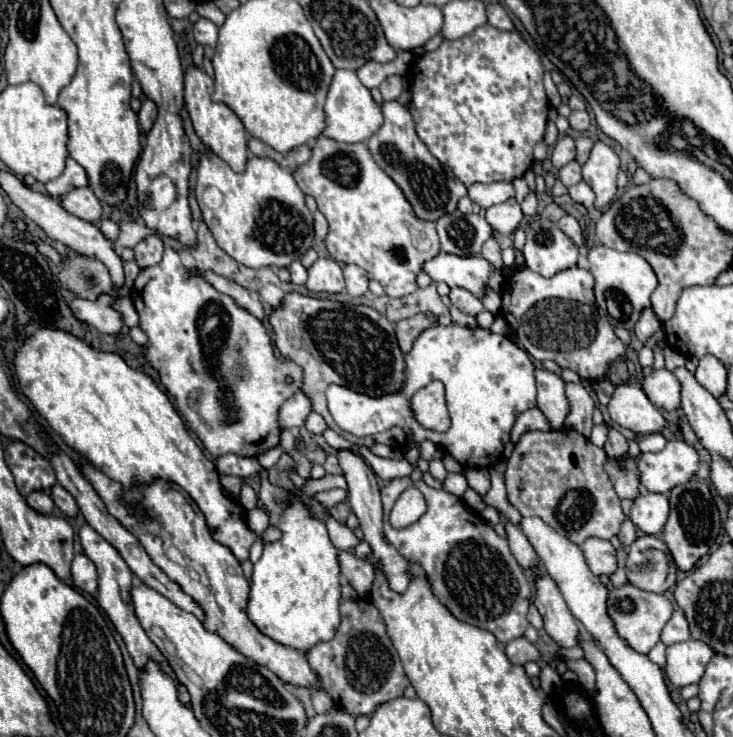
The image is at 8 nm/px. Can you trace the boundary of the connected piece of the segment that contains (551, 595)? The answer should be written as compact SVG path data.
M538 567L534 569L536 577L536 597L534 605L538 607L540 615L544 617L544 631L564 649L578 645L580 625L572 617L570 609L566 607L566 601L562 599L562 593L558 585L542 573Z

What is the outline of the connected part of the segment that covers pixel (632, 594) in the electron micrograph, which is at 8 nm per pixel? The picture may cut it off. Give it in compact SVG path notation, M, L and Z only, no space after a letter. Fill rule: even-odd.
M624 585L620 589L612 589L608 597L608 613L616 623L618 635L630 643L630 647L638 653L648 653L658 641L660 631L672 617L672 603L660 593L648 593L634 585Z

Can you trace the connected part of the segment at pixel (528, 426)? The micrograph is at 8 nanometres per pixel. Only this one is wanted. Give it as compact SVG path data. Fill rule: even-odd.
M532 407L524 413L520 413L520 417L516 419L514 423L514 429L512 429L512 443L518 443L518 439L526 433L526 431L548 431L550 429L550 423L548 419L544 417L544 413L538 409L538 407Z

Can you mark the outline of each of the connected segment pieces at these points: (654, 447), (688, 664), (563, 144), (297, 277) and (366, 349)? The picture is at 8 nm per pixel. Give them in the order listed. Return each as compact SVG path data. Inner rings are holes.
M660 433L642 435L642 437L636 437L636 441L638 441L638 447L640 447L642 451L652 451L652 453L662 451L664 445L666 445L666 437L660 435Z
M688 639L666 649L664 673L676 687L686 687L700 681L712 657L714 653L708 649L708 645L704 645L704 641Z
M562 135L552 149L552 165L556 169L564 167L568 161L572 161L576 157L576 143L570 135Z
M294 261L290 267L288 267L288 271L290 271L290 275L292 275L292 283L294 285L304 285L306 283L306 269L304 269L304 265L300 263L300 261Z
M288 293L280 309L270 315L270 325L276 333L276 347L284 359L294 361L302 367L302 391L312 399L314 411L320 413L328 427L338 435L358 445L372 445L374 437L354 437L342 431L328 407L324 391L330 383L344 385L370 397L382 397L384 393L398 393L404 385L404 355L396 343L394 325L376 309L364 305L344 305L334 301L322 301L304 297L300 293ZM322 351L322 355L320 355Z

